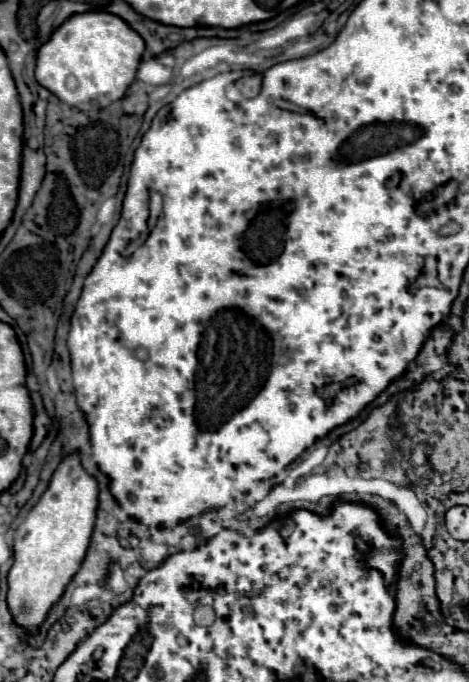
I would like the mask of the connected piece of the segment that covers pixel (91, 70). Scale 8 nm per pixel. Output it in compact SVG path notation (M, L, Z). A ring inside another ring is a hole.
M88 11L66 19L38 49L36 79L74 109L104 109L124 97L136 77L142 53L144 39L124 19L106 11Z

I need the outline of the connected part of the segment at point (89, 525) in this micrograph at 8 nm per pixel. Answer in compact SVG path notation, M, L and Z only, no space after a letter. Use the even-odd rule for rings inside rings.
M66 457L48 489L18 525L14 535L14 565L8 573L8 609L14 623L36 635L48 611L60 601L70 579L78 573L90 543L98 505L98 485L82 469L80 457Z

